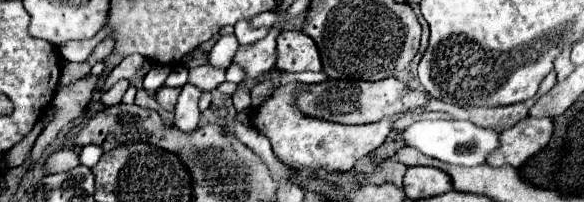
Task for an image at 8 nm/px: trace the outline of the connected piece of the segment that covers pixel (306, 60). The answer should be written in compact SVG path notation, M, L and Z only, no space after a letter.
M283 31L277 37L275 67L281 71L321 71L315 41L303 31Z

